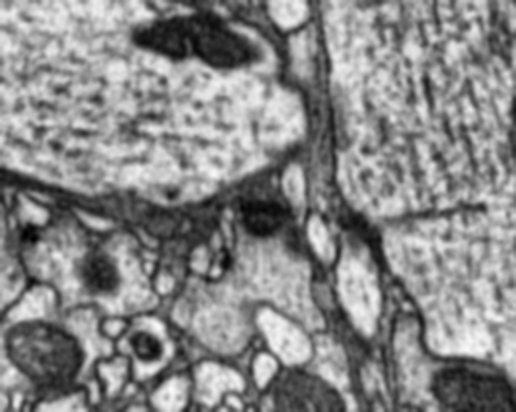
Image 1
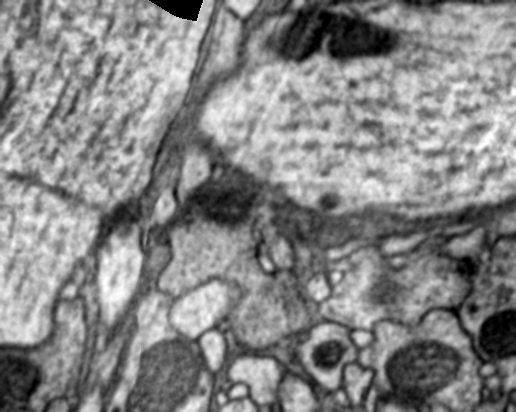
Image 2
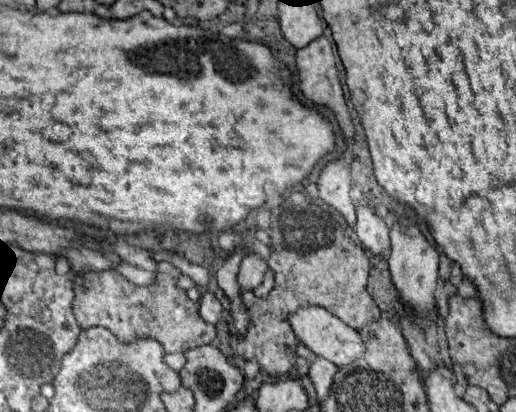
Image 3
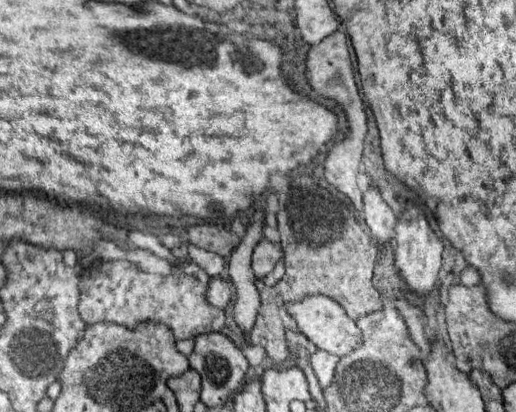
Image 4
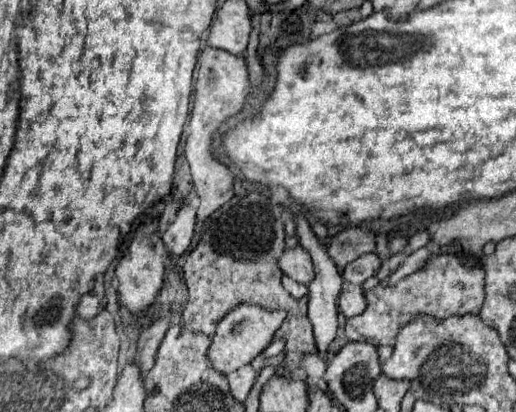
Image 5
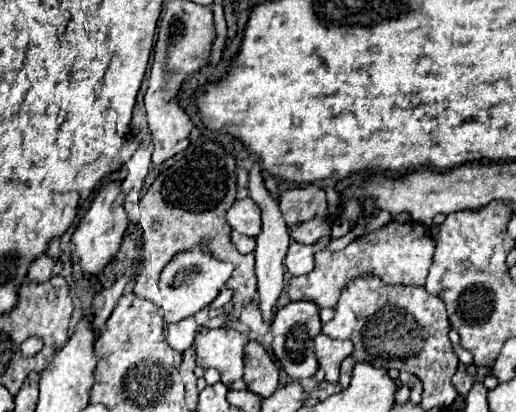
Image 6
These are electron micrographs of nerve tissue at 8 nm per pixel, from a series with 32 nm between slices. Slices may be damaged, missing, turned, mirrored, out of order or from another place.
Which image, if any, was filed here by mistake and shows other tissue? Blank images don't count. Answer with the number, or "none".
none

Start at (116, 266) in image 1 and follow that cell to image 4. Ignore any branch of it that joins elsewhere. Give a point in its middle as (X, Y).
(113, 292)

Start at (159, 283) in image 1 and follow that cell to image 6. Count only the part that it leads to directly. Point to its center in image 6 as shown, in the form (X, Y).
(300, 260)

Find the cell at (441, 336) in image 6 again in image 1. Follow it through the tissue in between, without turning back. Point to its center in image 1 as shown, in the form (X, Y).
(30, 349)

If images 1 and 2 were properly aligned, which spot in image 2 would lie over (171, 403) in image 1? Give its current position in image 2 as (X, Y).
(299, 408)

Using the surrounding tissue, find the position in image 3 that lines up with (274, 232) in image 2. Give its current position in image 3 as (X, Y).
(256, 255)

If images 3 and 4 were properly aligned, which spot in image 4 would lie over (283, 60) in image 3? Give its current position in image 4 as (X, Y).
(297, 56)

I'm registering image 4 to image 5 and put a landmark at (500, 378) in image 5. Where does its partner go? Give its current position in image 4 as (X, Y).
(71, 395)

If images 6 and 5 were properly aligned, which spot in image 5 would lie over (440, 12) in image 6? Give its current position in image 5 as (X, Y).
(473, 43)

